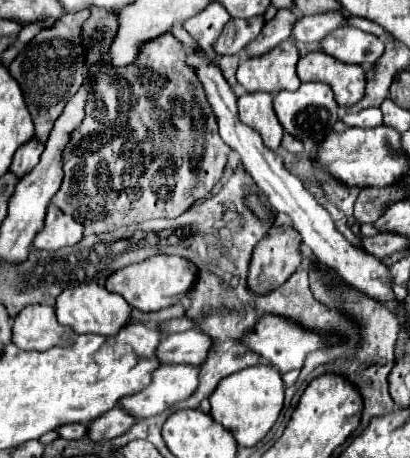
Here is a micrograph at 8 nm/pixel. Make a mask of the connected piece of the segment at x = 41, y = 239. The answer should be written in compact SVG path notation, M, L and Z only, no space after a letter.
M55 204L47 206L45 226L35 236L33 246L37 250L59 250L63 246L73 246L83 236L83 224L79 224L73 216L61 212Z

